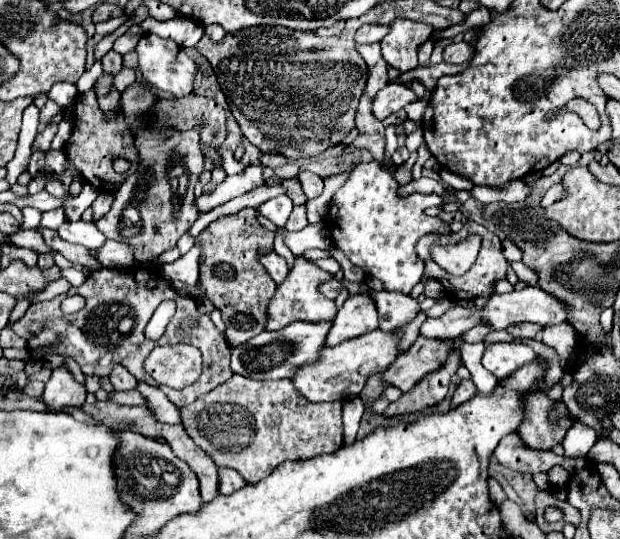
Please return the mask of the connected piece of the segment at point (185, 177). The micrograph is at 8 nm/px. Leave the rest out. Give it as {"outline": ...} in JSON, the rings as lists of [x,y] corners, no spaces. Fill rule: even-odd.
{"outline":[[[141,124],[135,128],[135,144],[141,156],[141,164],[135,174],[127,176],[125,182],[115,192],[115,202],[111,210],[97,220],[97,228],[109,238],[117,236],[123,240],[129,234],[133,236],[135,260],[145,262],[159,258],[163,252],[175,248],[177,240],[189,230],[189,226],[197,220],[199,212],[193,208],[193,188],[203,172],[203,152],[199,150],[199,132],[197,128],[189,132],[153,132]],[[135,206],[139,212],[139,220],[131,222],[125,218],[125,210]]]}

